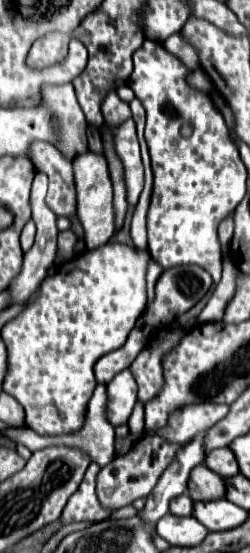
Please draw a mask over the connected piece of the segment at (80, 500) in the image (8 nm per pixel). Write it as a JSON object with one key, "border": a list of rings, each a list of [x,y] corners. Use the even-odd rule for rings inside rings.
{"border":[[[90,464],[88,472],[80,484],[80,488],[70,496],[60,522],[62,526],[76,524],[76,522],[102,522],[112,516],[114,510],[104,508],[96,496],[96,476],[100,472],[98,464]]]}

